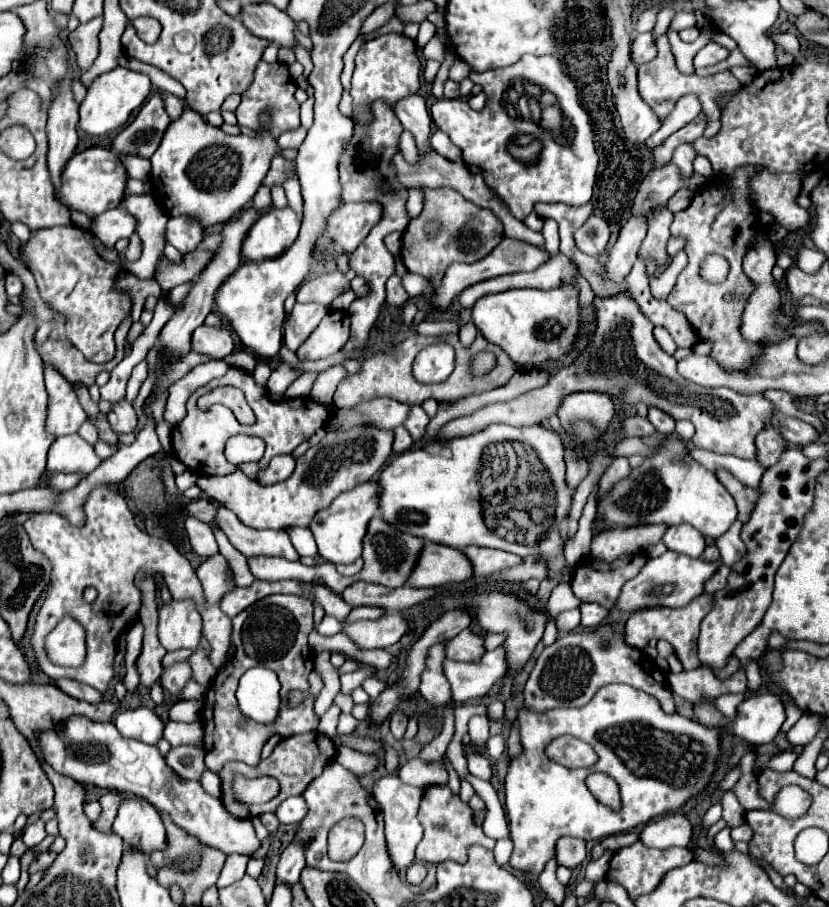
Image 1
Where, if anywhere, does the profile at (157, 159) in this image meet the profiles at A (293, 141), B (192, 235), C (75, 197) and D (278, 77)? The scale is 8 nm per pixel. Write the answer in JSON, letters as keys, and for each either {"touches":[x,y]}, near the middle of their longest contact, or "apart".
{"A":{"touches":[284,148]},"B":{"touches":[190,216]},"C":"apart","D":{"touches":[269,123]}}

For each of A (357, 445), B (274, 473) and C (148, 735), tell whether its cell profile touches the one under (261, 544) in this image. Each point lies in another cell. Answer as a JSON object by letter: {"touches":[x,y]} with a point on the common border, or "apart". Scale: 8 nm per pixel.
{"A":{"touches":[250,526]},"B":"apart","C":"apart"}

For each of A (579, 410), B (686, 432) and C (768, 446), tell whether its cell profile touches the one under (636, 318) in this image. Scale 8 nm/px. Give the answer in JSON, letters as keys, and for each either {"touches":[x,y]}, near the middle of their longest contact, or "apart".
{"A":{"touches":[585,391]},"B":{"touches":[693,426]},"C":{"touches":[754,441]}}

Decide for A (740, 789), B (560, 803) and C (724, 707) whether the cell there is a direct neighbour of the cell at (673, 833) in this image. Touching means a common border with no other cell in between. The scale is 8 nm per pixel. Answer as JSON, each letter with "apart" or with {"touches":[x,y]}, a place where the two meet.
{"A":"apart","B":{"touches":[658,817]},"C":"apart"}

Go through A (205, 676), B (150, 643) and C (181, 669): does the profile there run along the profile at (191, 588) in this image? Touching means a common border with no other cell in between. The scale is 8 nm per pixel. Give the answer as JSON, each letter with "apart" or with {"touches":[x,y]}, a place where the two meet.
{"A":{"touches":[211,663]},"B":{"touches":[141,590]},"C":"apart"}

